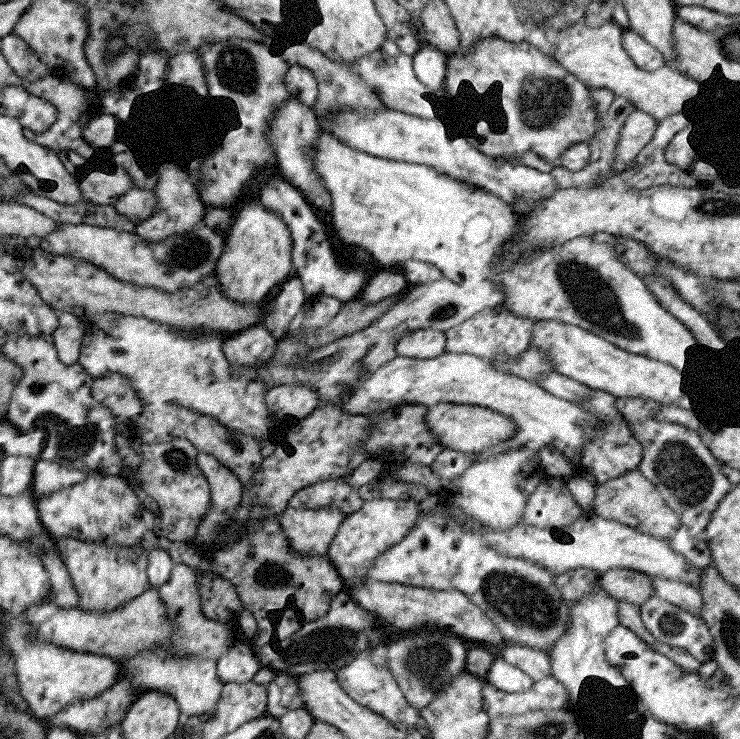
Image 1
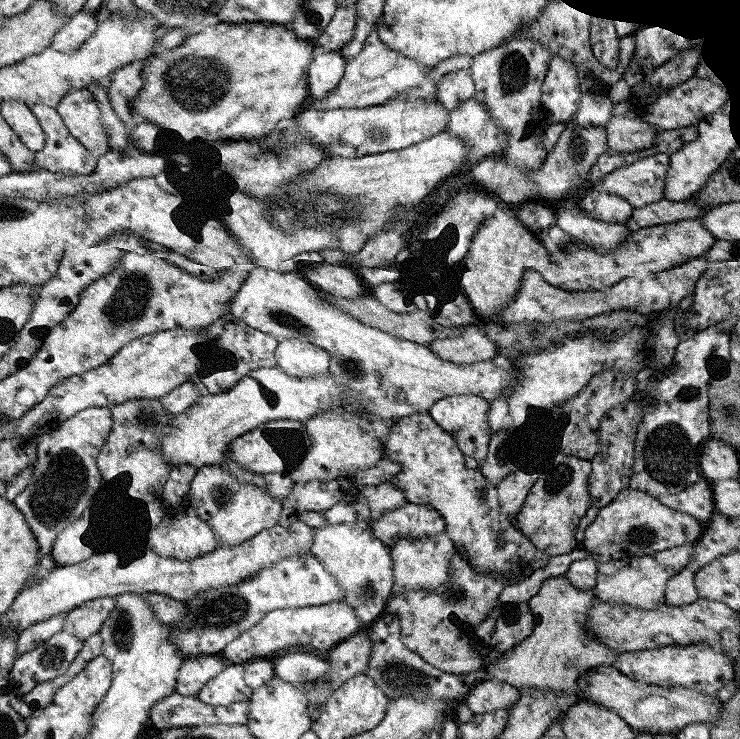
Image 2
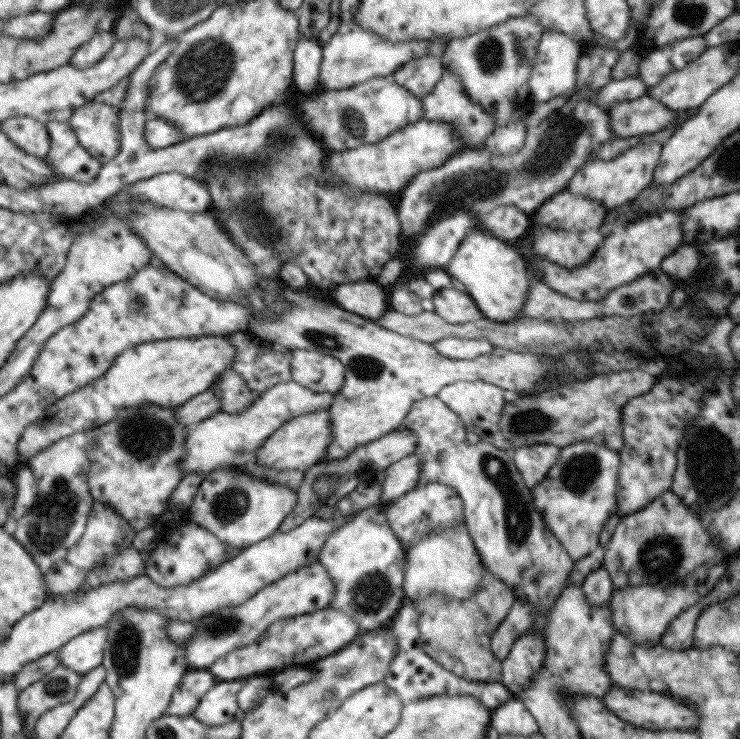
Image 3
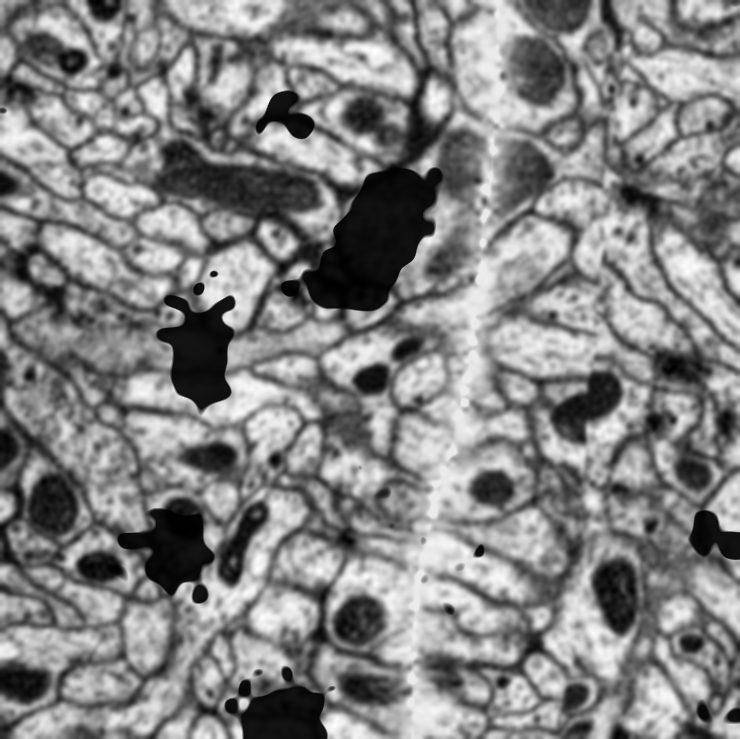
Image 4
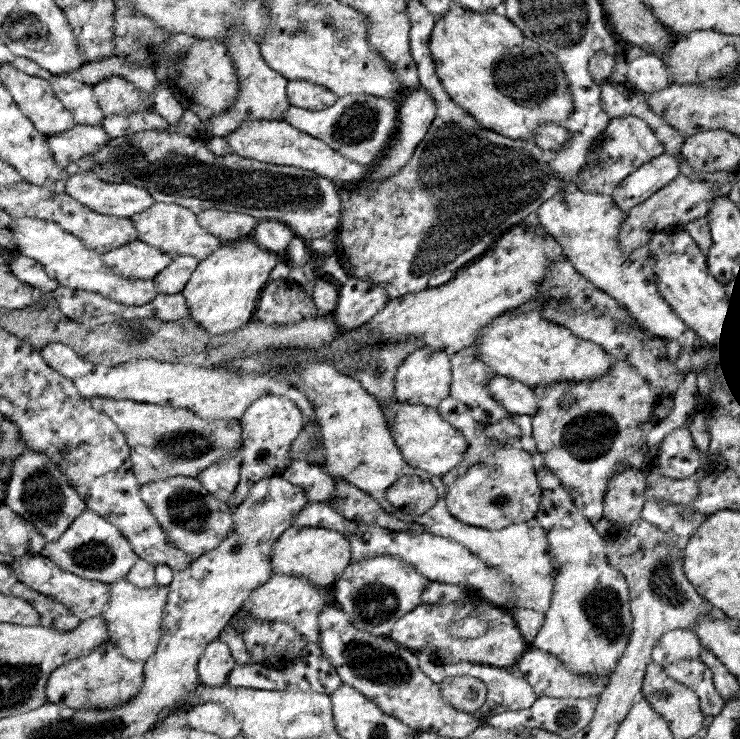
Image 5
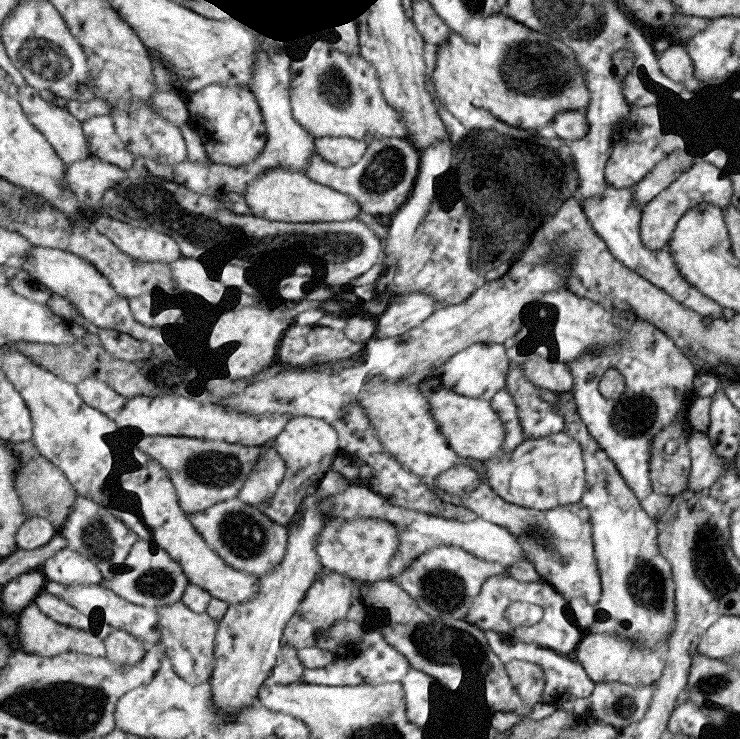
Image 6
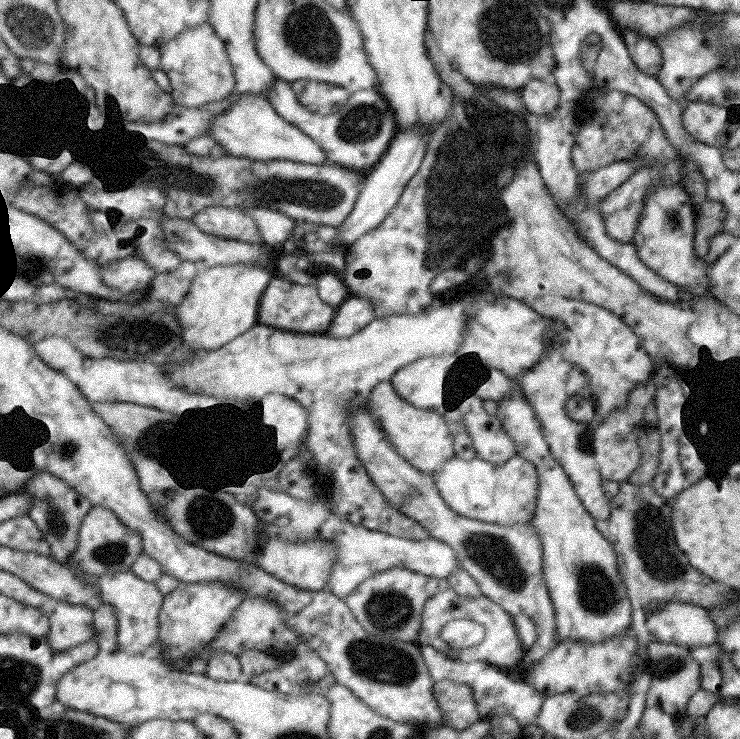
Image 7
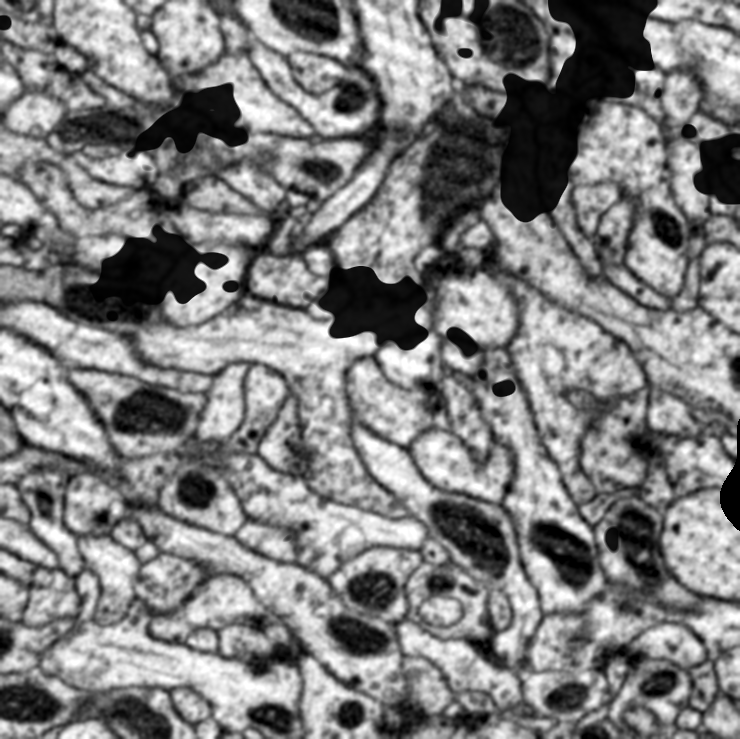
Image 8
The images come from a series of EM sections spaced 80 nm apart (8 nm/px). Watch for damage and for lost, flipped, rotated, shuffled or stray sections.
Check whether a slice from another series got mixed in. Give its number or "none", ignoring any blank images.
none

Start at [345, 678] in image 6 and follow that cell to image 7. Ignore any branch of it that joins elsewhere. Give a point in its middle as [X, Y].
[307, 674]

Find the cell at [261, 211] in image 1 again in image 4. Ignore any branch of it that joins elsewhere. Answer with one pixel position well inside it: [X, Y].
[232, 281]

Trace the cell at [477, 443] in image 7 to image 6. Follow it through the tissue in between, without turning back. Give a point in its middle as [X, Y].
[536, 418]

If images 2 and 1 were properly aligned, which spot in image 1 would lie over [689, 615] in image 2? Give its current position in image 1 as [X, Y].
[59, 622]

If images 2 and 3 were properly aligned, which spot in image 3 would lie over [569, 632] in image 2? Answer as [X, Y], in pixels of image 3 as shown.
[575, 663]

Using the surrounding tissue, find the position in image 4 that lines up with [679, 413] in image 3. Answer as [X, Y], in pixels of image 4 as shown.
[79, 452]

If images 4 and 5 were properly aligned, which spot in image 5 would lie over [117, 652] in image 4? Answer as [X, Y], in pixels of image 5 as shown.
[107, 647]

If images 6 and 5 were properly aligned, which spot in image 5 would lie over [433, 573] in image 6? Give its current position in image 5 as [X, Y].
[371, 588]

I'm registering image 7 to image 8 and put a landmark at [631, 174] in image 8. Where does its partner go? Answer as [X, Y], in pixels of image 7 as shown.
[629, 159]

